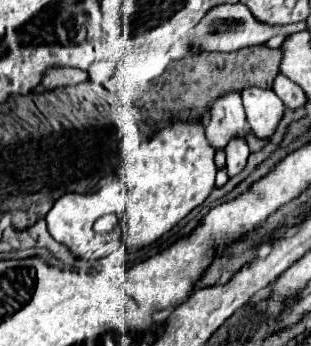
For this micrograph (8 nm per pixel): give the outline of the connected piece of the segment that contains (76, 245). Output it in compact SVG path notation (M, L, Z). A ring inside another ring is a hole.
M64 194L62 198L56 200L56 204L52 206L52 210L46 216L48 232L52 234L54 240L58 240L60 244L64 244L76 258L100 260L100 258L108 256L110 252L114 252L120 246L118 228L112 234L108 234L108 236L100 236L100 234L96 234L92 230L92 224L102 214L104 214L104 208L100 204L98 194Z

